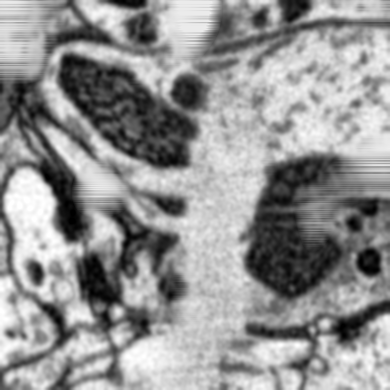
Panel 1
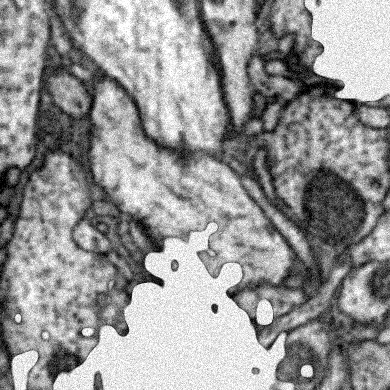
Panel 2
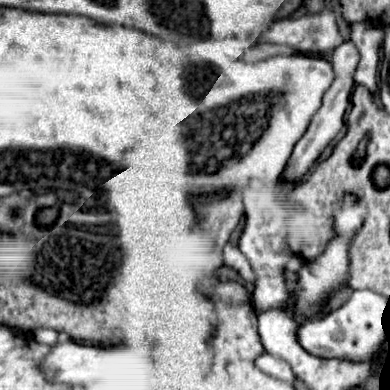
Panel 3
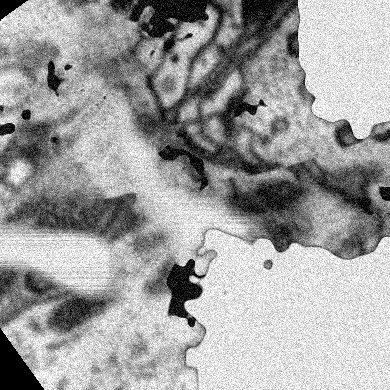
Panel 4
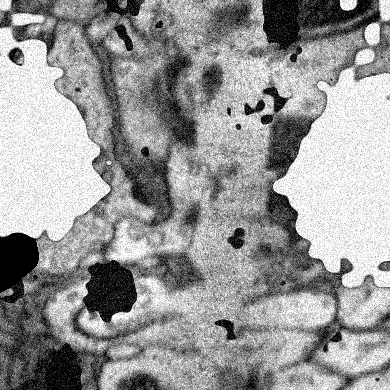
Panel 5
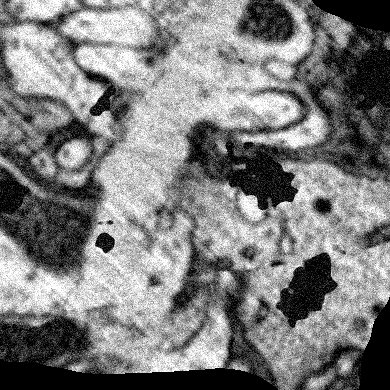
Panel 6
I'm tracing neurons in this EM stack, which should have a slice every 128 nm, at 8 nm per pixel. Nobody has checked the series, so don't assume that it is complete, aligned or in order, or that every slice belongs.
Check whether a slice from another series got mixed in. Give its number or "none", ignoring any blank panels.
2

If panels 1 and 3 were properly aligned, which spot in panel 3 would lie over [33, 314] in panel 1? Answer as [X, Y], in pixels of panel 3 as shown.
[345, 323]

